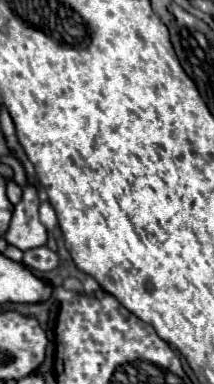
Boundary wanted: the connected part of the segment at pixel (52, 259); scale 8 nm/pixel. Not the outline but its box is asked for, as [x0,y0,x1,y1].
[22,247,58,271]

